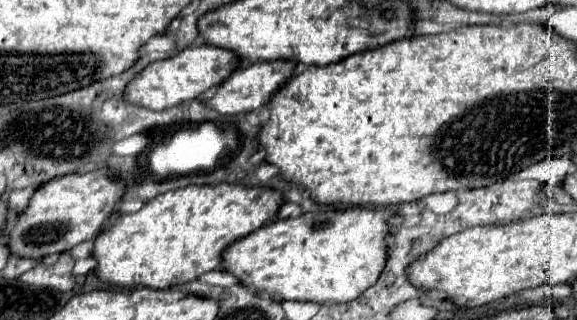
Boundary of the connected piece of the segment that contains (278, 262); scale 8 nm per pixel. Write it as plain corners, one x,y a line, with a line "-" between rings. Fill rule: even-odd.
351,208
351,210
331,210
319,214
301,214
297,218
275,220
257,232
245,236
245,240
233,242
223,254
223,270
235,274
241,284
247,284
257,292
269,292
271,296
279,296
281,300
307,300
319,304
335,304
347,302
363,294
369,286
373,286
385,268
387,262
387,236
391,232
389,218
395,212
389,210
365,210
365,208

